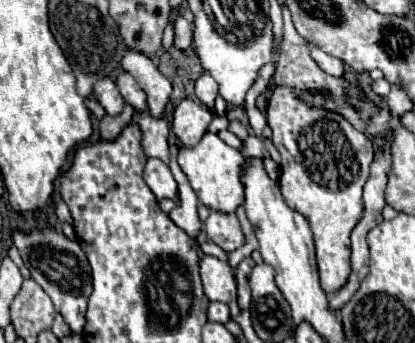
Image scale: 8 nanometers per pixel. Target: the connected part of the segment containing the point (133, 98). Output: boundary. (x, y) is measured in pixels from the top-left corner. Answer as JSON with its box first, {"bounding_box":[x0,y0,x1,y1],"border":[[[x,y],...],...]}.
{"bounding_box":[117,72,149,114],"border":[[[121,72],[121,74],[117,76],[117,86],[119,86],[119,92],[121,92],[121,96],[125,98],[125,102],[127,102],[129,106],[133,106],[133,110],[135,110],[137,114],[149,110],[149,108],[147,108],[147,96],[145,96],[145,92],[141,90],[141,86],[137,84],[137,80],[135,80],[131,74]]]}

